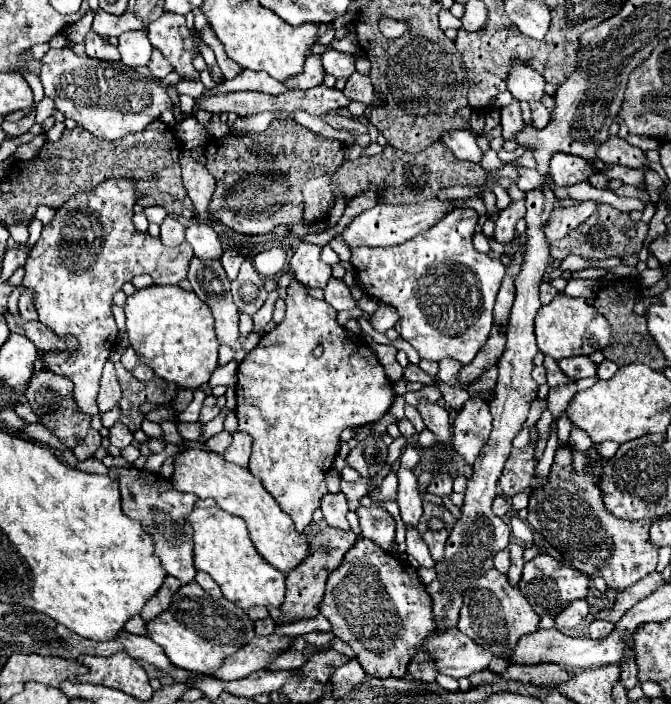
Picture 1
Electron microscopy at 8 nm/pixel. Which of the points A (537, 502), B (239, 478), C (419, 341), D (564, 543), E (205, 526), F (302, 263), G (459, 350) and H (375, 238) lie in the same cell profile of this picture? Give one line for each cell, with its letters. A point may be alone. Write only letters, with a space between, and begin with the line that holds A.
A D
B
C G
E
F
H

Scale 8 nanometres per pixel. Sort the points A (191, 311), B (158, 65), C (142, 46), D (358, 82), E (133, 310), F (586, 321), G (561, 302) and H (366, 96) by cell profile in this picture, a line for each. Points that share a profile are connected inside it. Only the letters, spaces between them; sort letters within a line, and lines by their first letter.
A E
B
C
D H
F G

